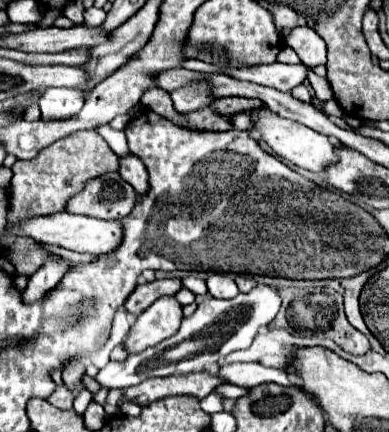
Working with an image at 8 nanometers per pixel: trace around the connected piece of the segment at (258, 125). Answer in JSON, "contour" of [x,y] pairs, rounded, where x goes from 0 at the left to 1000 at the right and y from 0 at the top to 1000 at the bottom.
{"contour":[[[671,245],[666,255],[635,255],[635,264],[650,273],[650,296],[671,310],[671,319],[702,343],[702,352],[728,366],[733,375],[748,375],[769,389],[799,394],[799,398],[825,398],[846,375],[861,370],[861,352],[856,352],[856,333],[846,329],[841,315],[758,282],[743,273],[728,273],[707,259],[697,259],[686,245]]]}

